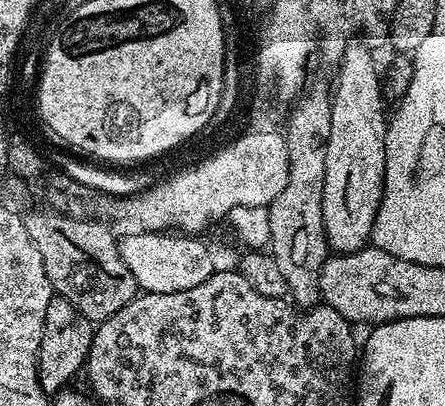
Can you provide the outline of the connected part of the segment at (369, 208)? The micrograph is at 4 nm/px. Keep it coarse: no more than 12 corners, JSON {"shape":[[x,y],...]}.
{"shape":[[365,47],[332,88],[323,225],[370,242],[385,192],[386,100]]}

